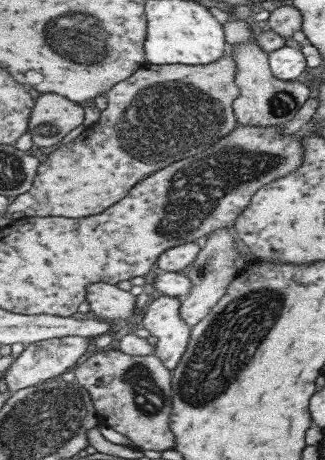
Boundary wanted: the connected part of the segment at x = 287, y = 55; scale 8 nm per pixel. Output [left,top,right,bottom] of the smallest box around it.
[269,46,306,81]

